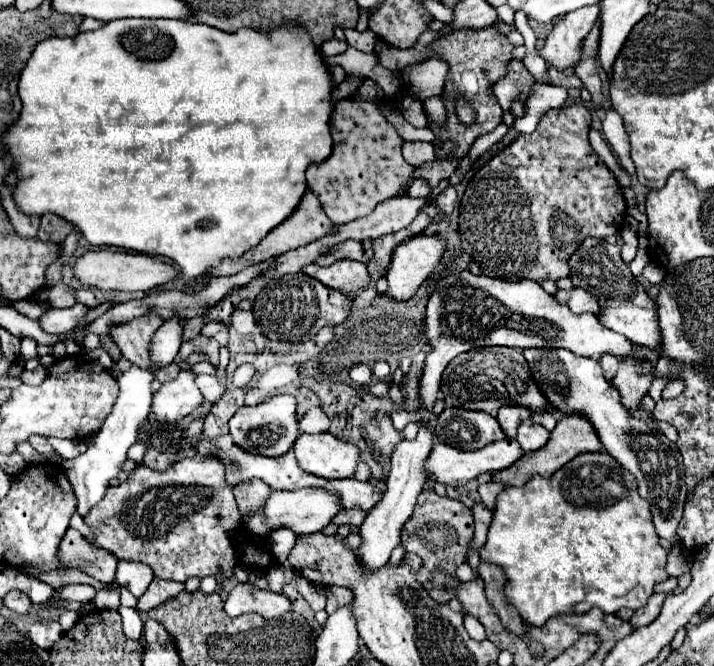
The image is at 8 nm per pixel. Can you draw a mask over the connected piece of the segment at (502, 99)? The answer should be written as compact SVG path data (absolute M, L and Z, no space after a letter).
M513 59L509 63L509 71L507 77L503 77L501 81L497 81L493 85L493 93L501 105L503 111L509 111L513 101L525 101L527 93L531 89L531 85L535 83L533 75L525 69L525 65L517 59Z

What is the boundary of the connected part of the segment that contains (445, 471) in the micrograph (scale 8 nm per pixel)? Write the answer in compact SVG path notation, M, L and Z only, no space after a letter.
M501 439L501 441L495 441L477 451L459 451L459 449L447 447L445 443L435 443L431 455L427 457L425 467L427 467L427 475L435 475L435 483L459 487L471 479L477 479L481 473L493 473L493 471L511 467L511 463L517 463L519 455L523 455L523 453L525 451L519 447L519 443L515 439Z

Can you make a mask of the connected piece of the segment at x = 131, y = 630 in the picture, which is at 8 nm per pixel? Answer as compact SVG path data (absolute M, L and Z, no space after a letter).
M119 607L117 611L123 617L123 631L125 631L125 635L129 639L139 641L141 631L143 631L143 621L139 617L139 611L137 609L129 609L129 607Z

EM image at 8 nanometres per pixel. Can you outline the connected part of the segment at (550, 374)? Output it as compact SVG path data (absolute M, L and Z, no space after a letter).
M525 349L523 355L535 383L539 383L539 389L543 391L545 399L549 399L551 407L563 415L579 413L591 421L603 449L637 477L639 495L651 503L657 535L667 539L671 545L679 545L677 525L683 515L687 487L683 459L677 445L657 431L655 423L633 417L621 405L619 391L605 381L599 361L577 357L567 349Z

